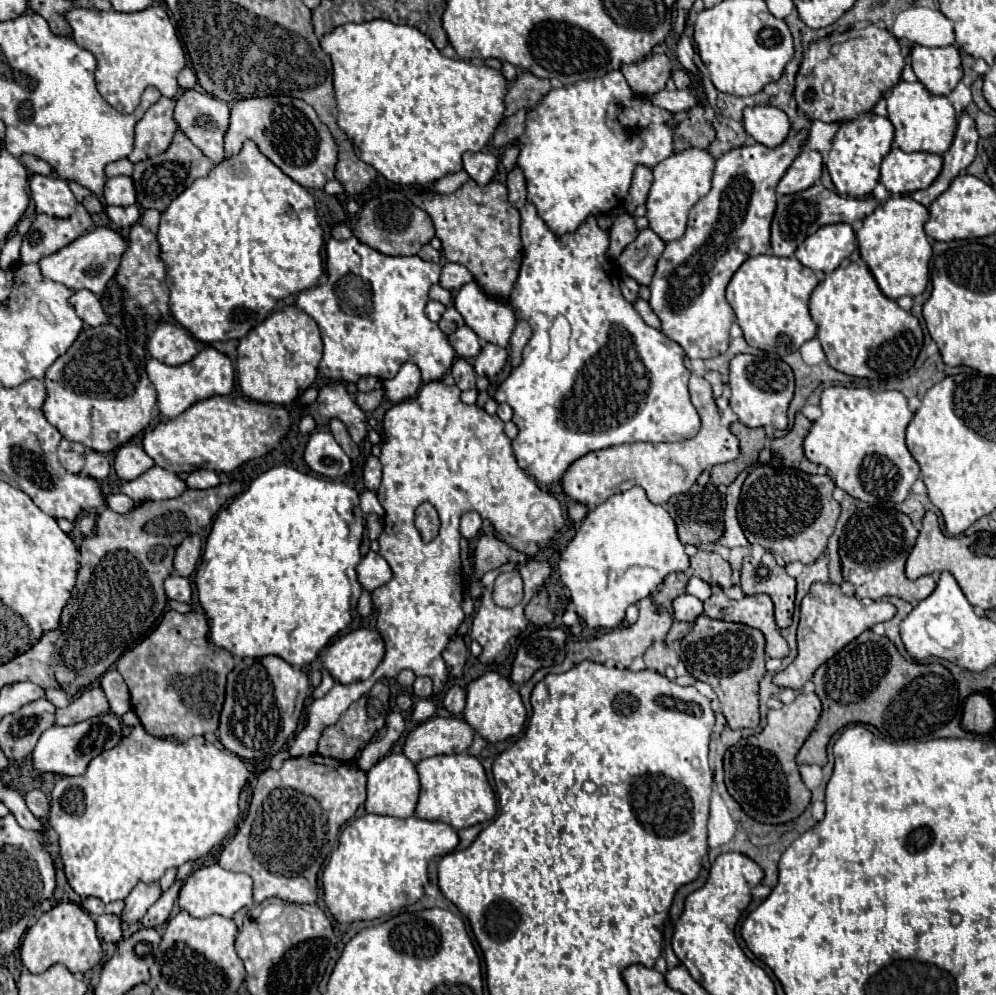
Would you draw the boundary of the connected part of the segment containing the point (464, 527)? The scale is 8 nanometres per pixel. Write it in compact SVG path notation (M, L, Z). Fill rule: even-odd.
M469 512L461 518L461 536L465 536L467 540L477 536L479 528L481 528L481 516L477 512Z

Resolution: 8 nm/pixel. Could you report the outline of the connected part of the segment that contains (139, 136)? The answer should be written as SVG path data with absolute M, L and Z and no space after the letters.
M159 98L157 104L153 104L145 116L135 126L135 148L129 154L129 160L141 162L149 156L157 156L169 148L175 132L179 130L175 118L173 118L175 100L173 98Z

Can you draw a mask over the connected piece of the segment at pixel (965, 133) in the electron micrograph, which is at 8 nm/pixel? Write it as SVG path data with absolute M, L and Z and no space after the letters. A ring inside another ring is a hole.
M961 114L959 116L959 124L957 124L957 132L955 132L955 140L951 144L951 148L943 154L943 162L945 162L945 168L941 170L941 174L935 178L935 182L923 190L915 190L911 194L907 194L909 198L913 198L915 202L923 204L925 208L931 206L931 202L943 194L951 180L963 172L975 158L975 148L977 148L977 130L975 130L975 122L969 114Z

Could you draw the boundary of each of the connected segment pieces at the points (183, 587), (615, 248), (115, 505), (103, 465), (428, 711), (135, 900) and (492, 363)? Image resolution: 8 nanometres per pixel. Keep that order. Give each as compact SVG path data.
M171 574L165 580L165 592L167 592L167 598L171 598L171 600L179 600L185 604L191 602L191 582L183 576Z
M623 214L623 216L617 216L611 230L609 230L609 240L611 240L611 246L609 246L609 258L611 260L617 260L617 256L621 254L621 250L633 242L637 238L637 228L635 228L635 222L633 222L633 216L629 214Z
M117 492L117 494L107 496L107 508L115 510L115 512L121 512L123 514L123 512L129 512L134 507L133 500L125 494Z
M89 452L89 454L85 456L85 468L83 468L83 472L85 472L87 476L95 478L95 480L107 478L109 468L111 468L111 466L109 466L109 462L107 462L107 458L105 458L103 454L99 454L99 452Z
M419 702L419 706L411 712L411 722L413 724L423 724L435 714L435 704L433 702Z
M139 882L131 894L125 898L125 910L123 910L123 920L125 922L137 922L145 916L145 912L163 896L163 890L159 882L145 884Z
M485 344L481 352L475 356L473 368L479 376L495 378L507 364L507 350L499 348L495 344Z

